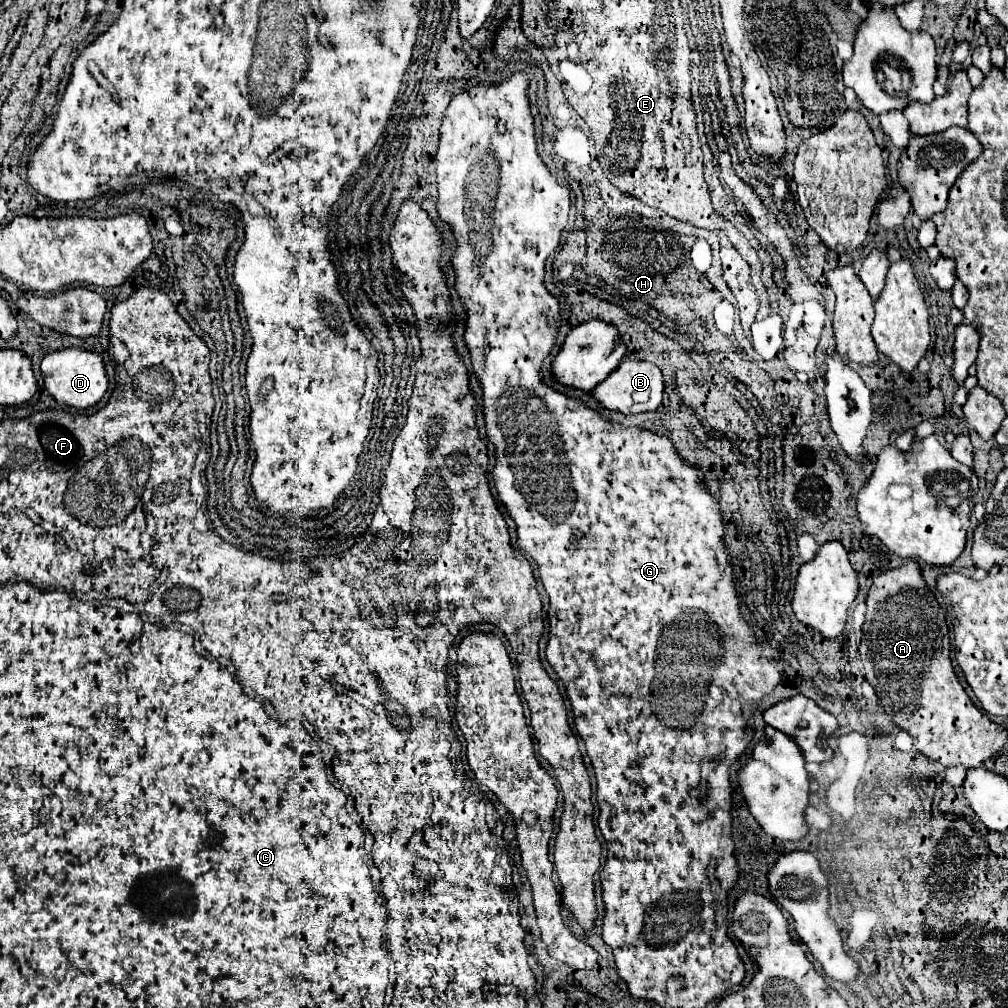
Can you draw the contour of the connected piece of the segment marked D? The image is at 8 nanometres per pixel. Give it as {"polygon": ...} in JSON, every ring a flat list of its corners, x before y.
{"polygon":[[62,348,42,358,40,370,44,376,44,388,56,398,56,402,68,404,78,410,94,406,108,390,108,376,106,376,104,360,96,352,88,352,80,348]]}

